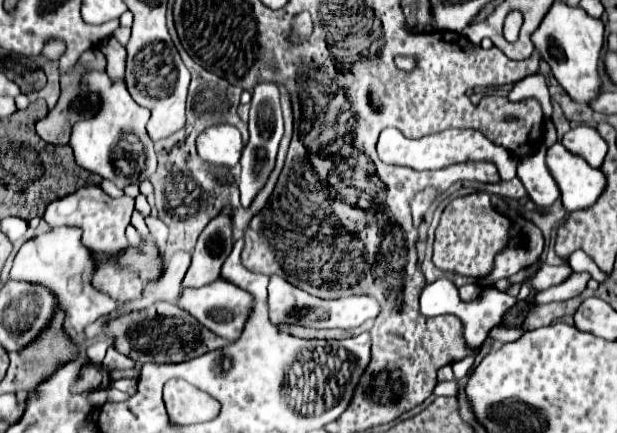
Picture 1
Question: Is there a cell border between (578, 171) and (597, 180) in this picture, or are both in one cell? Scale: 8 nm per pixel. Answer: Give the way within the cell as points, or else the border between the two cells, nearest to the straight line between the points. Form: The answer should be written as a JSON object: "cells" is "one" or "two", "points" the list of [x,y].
{"cells":"one","points":[[588,176]]}

